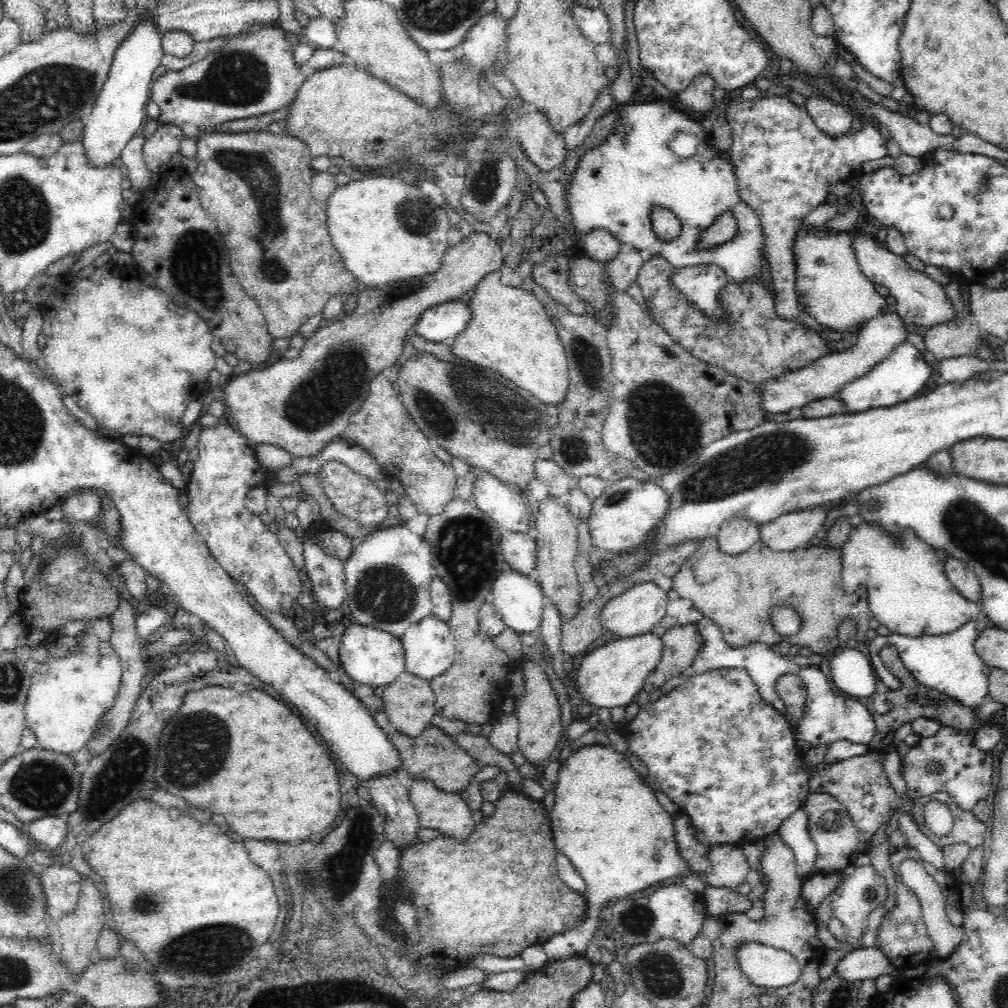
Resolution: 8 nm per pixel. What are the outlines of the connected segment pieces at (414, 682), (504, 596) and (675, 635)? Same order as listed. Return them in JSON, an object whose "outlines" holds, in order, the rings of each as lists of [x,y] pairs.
{"outlines":[[[[404,671],[394,682],[384,687],[383,711],[387,714],[392,730],[400,732],[412,739],[421,736],[428,726],[435,712],[435,692],[431,689],[429,681],[418,678],[413,674]]],[[[514,570],[496,577],[489,597],[504,624],[518,634],[538,632],[544,598],[536,580]]],[[[677,624],[662,635],[662,658],[654,671],[645,680],[643,689],[649,693],[661,688],[670,677],[679,674],[692,664],[702,648],[700,634],[694,624]]]]}

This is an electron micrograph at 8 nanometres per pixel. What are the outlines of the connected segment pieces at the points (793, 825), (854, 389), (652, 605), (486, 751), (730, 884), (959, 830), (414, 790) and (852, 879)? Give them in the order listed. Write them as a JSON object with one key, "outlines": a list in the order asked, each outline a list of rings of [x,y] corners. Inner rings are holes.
{"outlines":[[[[800,807],[793,812],[779,828],[780,837],[784,844],[794,851],[794,860],[797,866],[797,875],[805,880],[816,873],[814,860],[818,856],[816,843],[808,833],[808,817],[806,811]]],[[[907,340],[898,343],[895,349],[865,375],[845,384],[836,394],[849,413],[864,412],[873,408],[894,406],[913,399],[934,376],[922,353]]],[[[642,582],[633,585],[632,588],[613,597],[602,608],[600,623],[604,632],[612,633],[615,638],[626,638],[646,634],[652,630],[666,615],[666,604],[668,604],[668,592],[659,588],[654,582]]],[[[466,731],[457,736],[451,736],[451,738],[452,741],[462,747],[483,766],[496,766],[499,772],[507,773],[511,786],[515,786],[515,788],[521,788],[523,786],[522,777],[518,774],[516,765],[512,763],[511,756],[506,756],[499,750],[496,750],[487,738],[480,735],[472,736],[472,734],[468,734]]],[[[713,845],[707,854],[709,867],[702,873],[706,885],[736,891],[746,880],[749,864],[740,845]]],[[[946,791],[934,792],[913,801],[913,817],[919,826],[918,829],[928,837],[934,849],[938,850],[948,844],[957,845],[960,842],[966,842],[971,850],[974,850],[988,842],[989,824],[980,821],[972,811],[962,810]],[[930,801],[945,803],[952,813],[954,818],[952,830],[946,836],[938,837],[926,826],[923,810]]],[[[430,779],[414,780],[411,788],[408,790],[410,803],[416,809],[418,815],[418,825],[420,828],[429,828],[439,830],[444,837],[453,840],[466,840],[475,829],[472,821],[472,811],[458,792],[444,792],[440,790]]],[[[872,864],[861,867],[855,867],[850,875],[840,882],[838,888],[831,897],[830,906],[832,916],[842,921],[846,932],[846,942],[849,946],[848,952],[862,950],[864,945],[861,944],[861,937],[866,932],[868,914],[875,908],[878,908],[887,897],[886,881],[879,873],[876,872]]]]}

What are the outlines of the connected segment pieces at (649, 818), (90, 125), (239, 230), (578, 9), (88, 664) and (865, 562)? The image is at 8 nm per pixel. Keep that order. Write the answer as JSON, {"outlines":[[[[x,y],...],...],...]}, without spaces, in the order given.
{"outlines":[[[[586,746],[576,754],[571,754],[559,768],[558,780],[555,783],[555,803],[549,814],[552,838],[556,850],[570,859],[585,880],[586,889],[582,895],[587,907],[576,928],[553,935],[542,945],[549,962],[586,956],[588,943],[593,940],[594,933],[597,931],[600,910],[609,900],[617,900],[631,892],[641,891],[652,883],[676,875],[691,873],[689,866],[683,862],[677,851],[672,824],[674,816],[670,816],[658,804],[658,800],[644,784],[644,780],[640,784],[640,774],[630,766],[630,762],[622,754],[608,748],[612,747]]],[[[144,17],[132,28],[130,34],[116,50],[113,57],[108,78],[100,90],[94,103],[92,113],[84,121],[83,143],[87,161],[96,168],[111,165],[121,156],[126,143],[143,129],[148,119],[146,106],[150,100],[148,86],[156,67],[164,58],[162,49],[162,35],[158,33],[154,23]]],[[[267,130],[236,133],[206,131],[197,138],[196,146],[194,159],[197,169],[190,177],[199,188],[202,207],[221,231],[234,276],[261,308],[272,338],[293,336],[308,318],[322,311],[330,296],[341,293],[346,297],[360,292],[362,284],[344,266],[328,235],[325,209],[321,209],[312,198],[310,162],[313,158],[304,141],[285,132],[274,134]]],[[[577,4],[572,8],[574,21],[579,26],[580,33],[587,40],[590,40],[595,46],[600,44],[609,44],[611,46],[612,39],[610,34],[612,30],[609,25],[608,17],[604,15],[604,11],[598,8],[584,8]]],[[[90,633],[85,637],[80,637],[77,645],[80,647],[77,653],[70,653],[60,659],[49,656],[46,662],[38,663],[36,671],[31,676],[31,685],[24,706],[25,727],[34,732],[38,745],[44,749],[67,755],[82,750],[93,738],[100,724],[98,720],[102,718],[106,708],[110,708],[116,700],[120,678],[122,678],[120,657],[112,651],[109,640],[100,641],[94,633]]],[[[862,521],[859,526],[852,528],[850,537],[840,548],[842,551],[841,582],[844,588],[843,591],[854,594],[858,590],[858,586],[864,584],[868,594],[870,594],[868,604],[870,604],[870,610],[872,610],[874,618],[882,626],[890,628],[890,632],[902,634],[902,636],[946,634],[960,628],[969,620],[982,618],[980,603],[966,600],[952,586],[946,576],[944,564],[938,558],[936,550],[932,550],[929,544],[922,542],[911,529],[906,528],[902,530],[901,534],[904,542],[898,542],[897,538],[890,537],[884,529],[880,529],[880,525],[870,525],[868,522]]]]}

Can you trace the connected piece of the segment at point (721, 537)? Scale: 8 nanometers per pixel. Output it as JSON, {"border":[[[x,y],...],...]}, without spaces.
{"border":[[[731,518],[720,526],[717,534],[720,551],[739,555],[760,539],[760,525],[748,518]]]}

